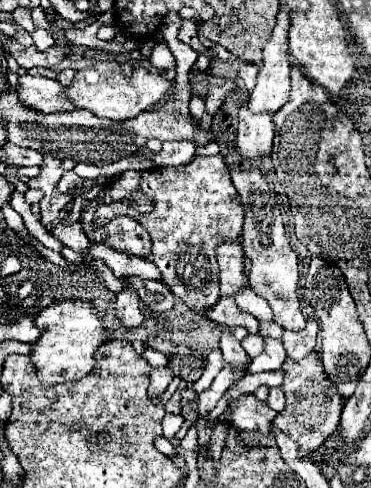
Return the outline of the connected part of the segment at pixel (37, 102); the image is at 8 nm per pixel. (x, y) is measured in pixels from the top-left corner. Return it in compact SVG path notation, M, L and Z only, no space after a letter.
M20 76L18 88L20 100L38 112L72 112L76 106L68 102L68 94L64 94L64 86L58 80L50 80L44 76Z

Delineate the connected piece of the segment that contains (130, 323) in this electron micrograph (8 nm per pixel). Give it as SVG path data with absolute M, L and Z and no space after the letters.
M122 278L124 290L116 294L116 308L118 308L118 318L126 328L136 328L142 324L144 314L140 310L140 298L138 290L128 282L128 278Z

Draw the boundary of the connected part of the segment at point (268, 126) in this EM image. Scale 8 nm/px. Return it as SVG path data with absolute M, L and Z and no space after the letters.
M248 102L240 106L236 144L240 148L242 158L246 160L262 158L272 150L272 138L274 138L272 118L274 114L252 114L248 110Z

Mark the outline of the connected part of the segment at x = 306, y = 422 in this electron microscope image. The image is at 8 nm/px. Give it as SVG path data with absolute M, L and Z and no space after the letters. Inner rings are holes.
M310 352L300 362L286 358L282 370L286 372L284 384L282 384L286 392L286 408L282 410L282 414L278 414L278 418L274 418L273 426L284 431L294 442L300 444L300 454L310 454L336 430L344 400L336 392L332 382L328 382L316 352ZM312 410L314 410L314 416L312 416Z

